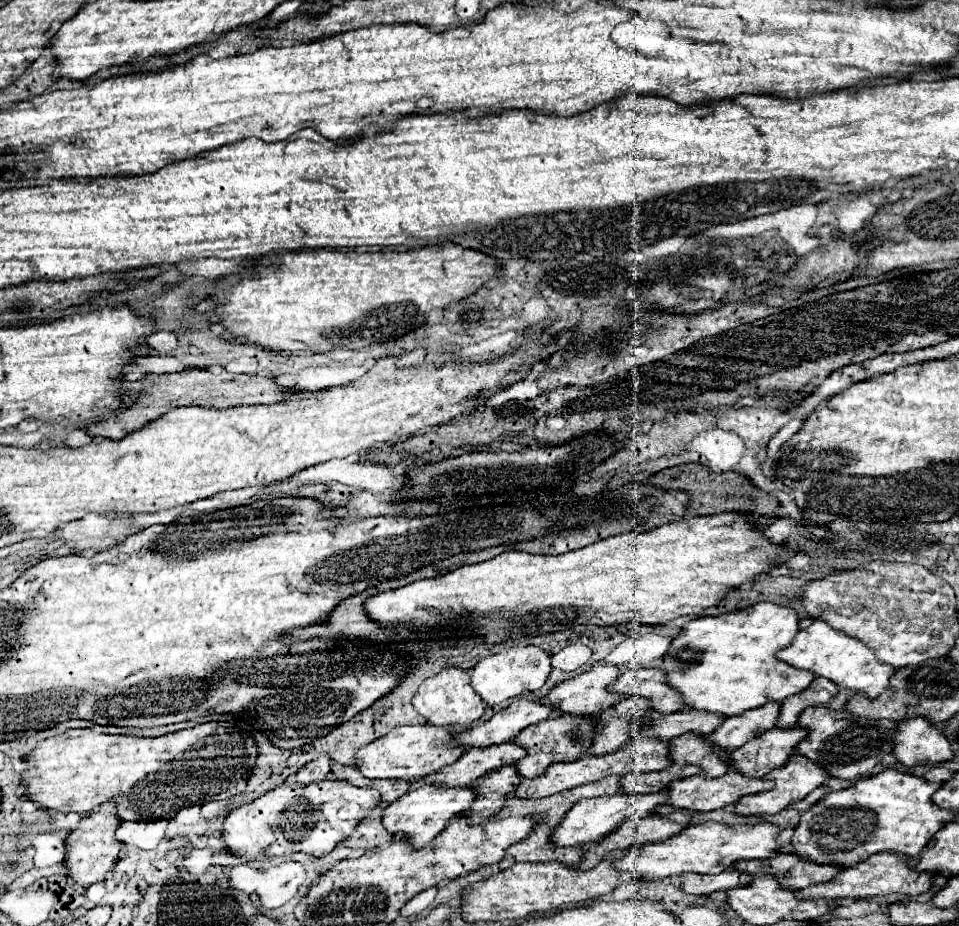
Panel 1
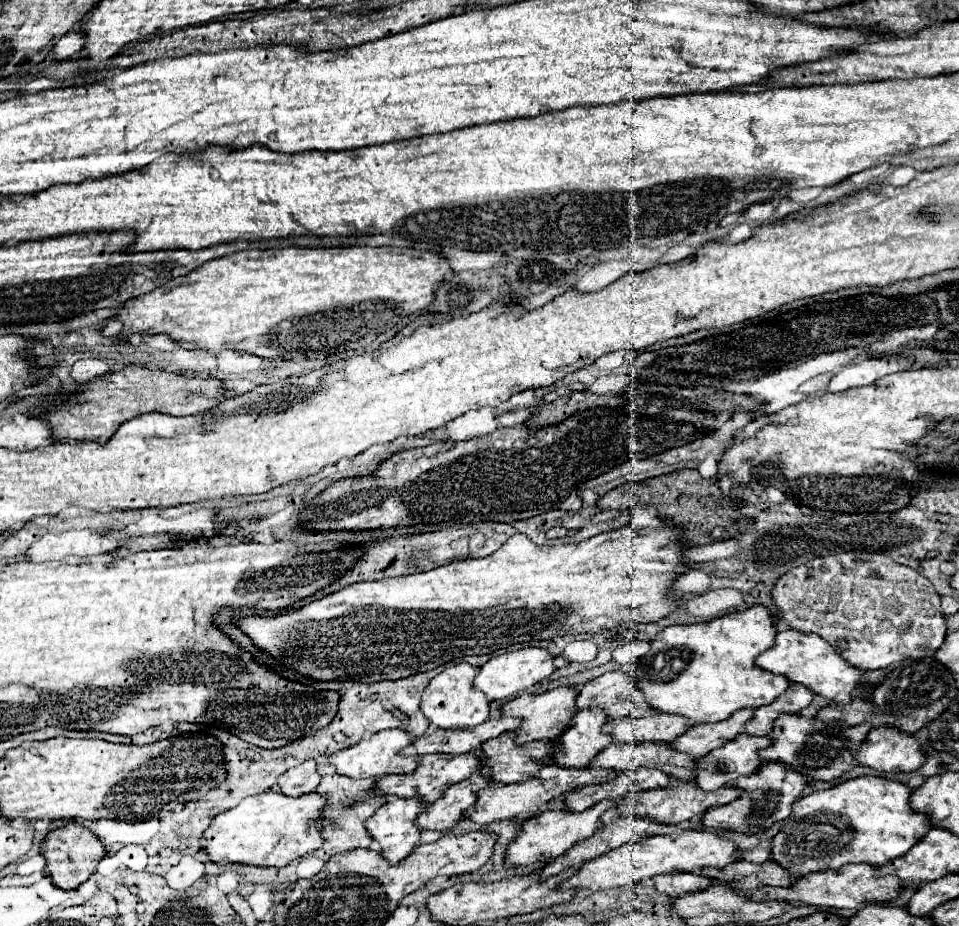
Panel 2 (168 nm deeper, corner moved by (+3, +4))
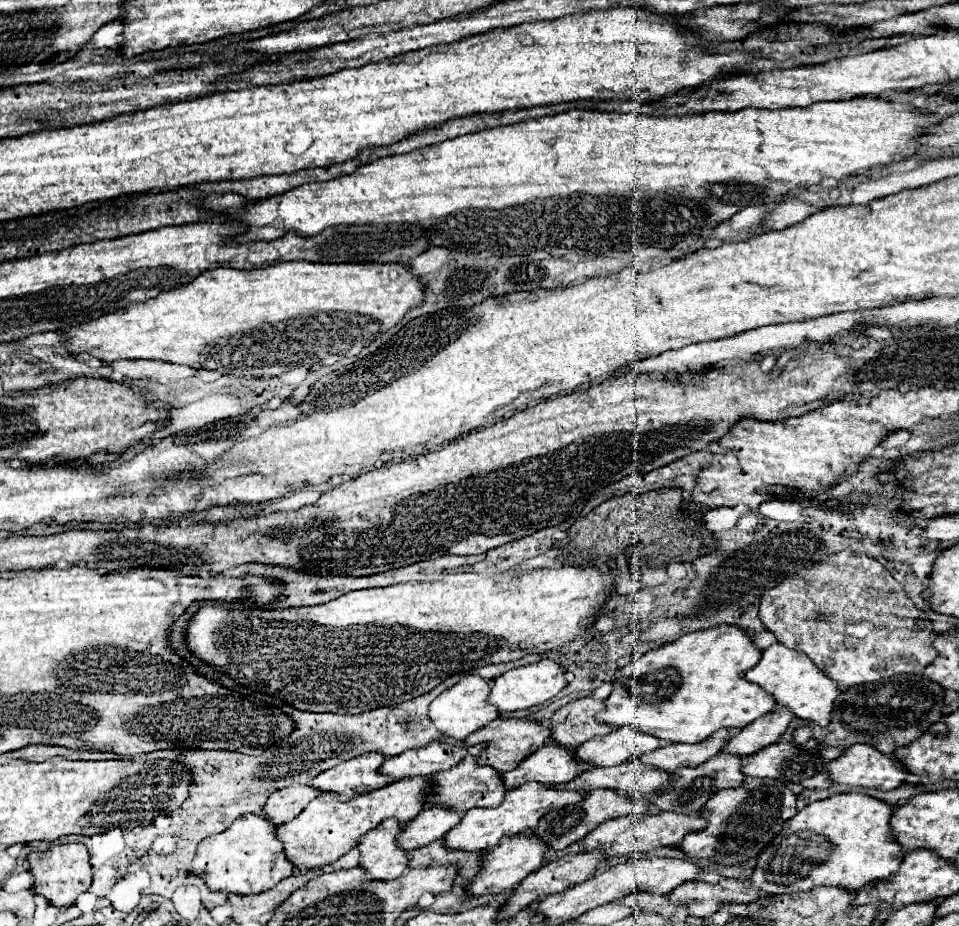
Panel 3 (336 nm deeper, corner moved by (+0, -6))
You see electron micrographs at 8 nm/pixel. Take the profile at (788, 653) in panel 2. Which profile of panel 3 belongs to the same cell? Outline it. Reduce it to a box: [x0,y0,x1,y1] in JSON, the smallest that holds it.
[742,642,840,726]

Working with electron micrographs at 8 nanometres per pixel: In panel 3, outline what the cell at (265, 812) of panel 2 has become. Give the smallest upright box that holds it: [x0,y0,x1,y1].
[190,814,294,894]

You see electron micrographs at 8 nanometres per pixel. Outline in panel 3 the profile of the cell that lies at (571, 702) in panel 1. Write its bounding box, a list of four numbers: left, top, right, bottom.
[462,718,550,774]

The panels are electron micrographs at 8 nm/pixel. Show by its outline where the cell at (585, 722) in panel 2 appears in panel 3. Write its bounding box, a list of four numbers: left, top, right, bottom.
[502,746,590,790]

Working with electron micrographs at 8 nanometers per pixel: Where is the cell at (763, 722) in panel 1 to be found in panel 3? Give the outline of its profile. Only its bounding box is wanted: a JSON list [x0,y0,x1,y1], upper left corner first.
[634,730,738,772]

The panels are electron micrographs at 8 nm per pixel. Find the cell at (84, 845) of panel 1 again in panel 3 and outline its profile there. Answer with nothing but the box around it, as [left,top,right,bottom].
[28,844,92,906]

